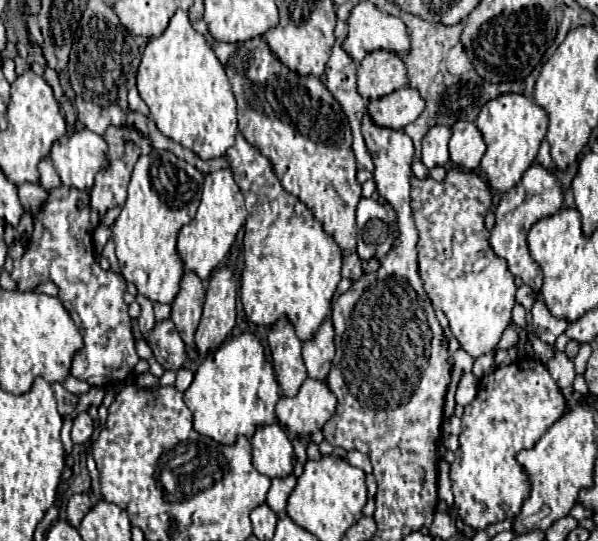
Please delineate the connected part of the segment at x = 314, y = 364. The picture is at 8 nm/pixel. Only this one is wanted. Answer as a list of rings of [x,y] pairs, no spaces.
[[[326,317],[324,323],[312,335],[312,339],[304,341],[304,347],[302,347],[304,365],[308,369],[308,375],[314,379],[326,379],[332,367],[334,353],[336,353],[336,347],[334,347],[332,317]]]

